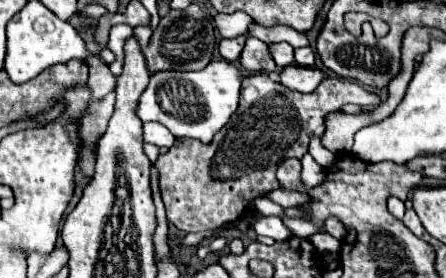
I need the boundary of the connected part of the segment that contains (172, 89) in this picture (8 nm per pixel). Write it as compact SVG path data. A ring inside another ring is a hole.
M210 61L202 71L156 71L140 97L138 115L142 121L158 121L174 137L192 137L204 143L228 123L238 107L240 97L240 71L228 61Z

